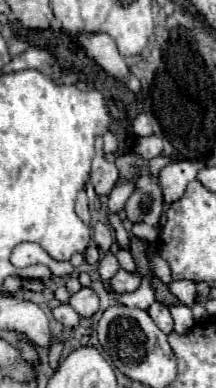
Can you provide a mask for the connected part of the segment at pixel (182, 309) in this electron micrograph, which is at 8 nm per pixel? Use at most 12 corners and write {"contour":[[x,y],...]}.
{"contour":[[170,306],[174,330],[188,332],[194,314],[188,306]]}

